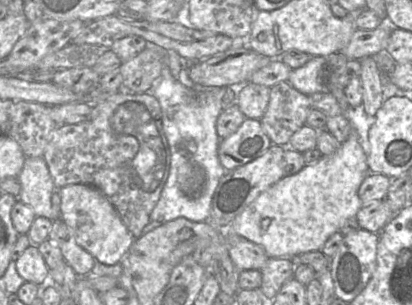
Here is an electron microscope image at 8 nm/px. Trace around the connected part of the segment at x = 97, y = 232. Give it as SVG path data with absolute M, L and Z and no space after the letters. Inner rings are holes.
M86 184L67 185L58 189L58 193L61 220L73 230L77 243L103 264L120 263L135 238L110 201L98 189Z

